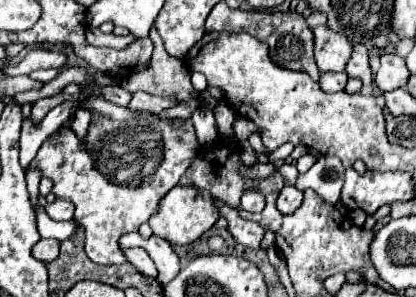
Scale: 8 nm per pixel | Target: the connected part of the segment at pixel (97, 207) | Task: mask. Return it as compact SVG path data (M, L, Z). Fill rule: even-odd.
M102 116L98 124L90 126L86 144L82 146L76 134L62 126L56 136L50 136L46 144L42 144L36 158L30 162L30 168L48 176L54 182L52 192L76 206L74 220L84 228L84 250L88 258L104 266L126 264L128 260L118 246L118 238L126 232L136 232L140 224L148 222L158 208L158 200L178 184L198 150L200 146L190 120L176 130L168 126L168 120L160 120L158 124L140 118L116 122ZM84 148L90 148L90 152Z

